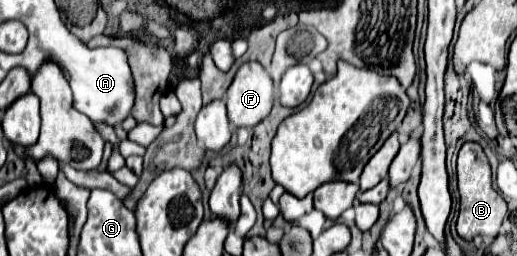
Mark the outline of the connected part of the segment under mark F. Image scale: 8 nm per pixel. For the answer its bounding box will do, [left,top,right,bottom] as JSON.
[225,62,273,128]

